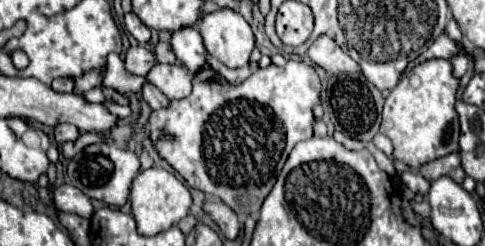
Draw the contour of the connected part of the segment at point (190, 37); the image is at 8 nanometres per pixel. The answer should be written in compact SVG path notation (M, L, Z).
M182 27L182 29L174 31L170 45L172 45L172 51L176 53L178 61L192 75L206 65L206 49L202 45L202 37L196 27Z

